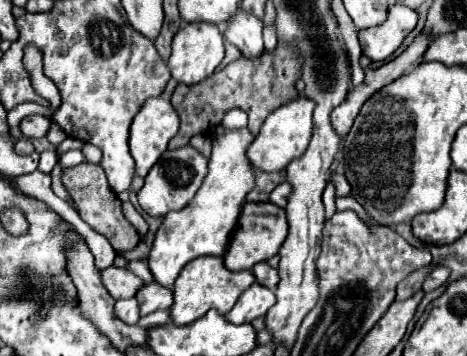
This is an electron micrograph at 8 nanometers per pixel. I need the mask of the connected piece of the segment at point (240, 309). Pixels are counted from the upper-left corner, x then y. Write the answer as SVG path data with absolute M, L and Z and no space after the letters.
M254 282L246 292L240 294L238 302L234 304L234 308L226 314L226 320L232 322L232 324L252 322L254 318L264 316L274 302L276 302L274 292L264 288L262 284Z

